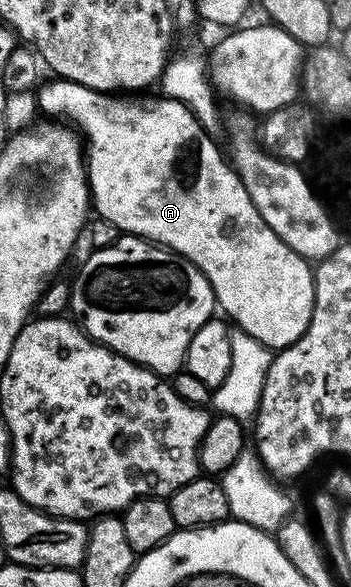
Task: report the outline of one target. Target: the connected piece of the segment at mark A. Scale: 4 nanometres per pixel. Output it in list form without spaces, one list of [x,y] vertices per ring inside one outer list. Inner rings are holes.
[[[65,80],[50,81],[54,82],[48,83],[42,91],[40,89],[37,91],[37,109],[43,115],[49,116],[54,120],[71,118],[71,120],[66,120],[69,120],[71,123],[78,122],[79,127],[77,126],[77,129],[84,135],[84,142],[88,147],[90,196],[97,217],[110,222],[119,232],[125,232],[127,235],[144,238],[159,246],[167,247],[181,256],[181,258],[187,258],[192,264],[196,264],[196,268],[200,268],[200,272],[204,272],[204,276],[212,288],[217,309],[219,311],[223,310],[221,313],[237,329],[244,331],[244,333],[256,340],[260,340],[260,344],[270,347],[271,351],[277,352],[284,349],[285,346],[291,346],[296,340],[300,340],[300,336],[308,328],[310,317],[312,316],[312,308],[314,307],[314,272],[311,263],[307,259],[300,257],[292,248],[288,248],[288,244],[284,244],[284,240],[280,240],[280,236],[276,236],[276,232],[272,232],[272,228],[268,228],[268,224],[260,216],[256,204],[252,204],[252,196],[248,196],[248,188],[242,183],[242,178],[238,171],[228,161],[227,155],[226,158],[222,155],[221,148],[214,143],[216,142],[215,139],[202,126],[193,111],[184,103],[165,96],[157,96],[158,98],[115,96],[110,92],[84,88],[84,84],[76,84],[75,82],[67,82]]]

